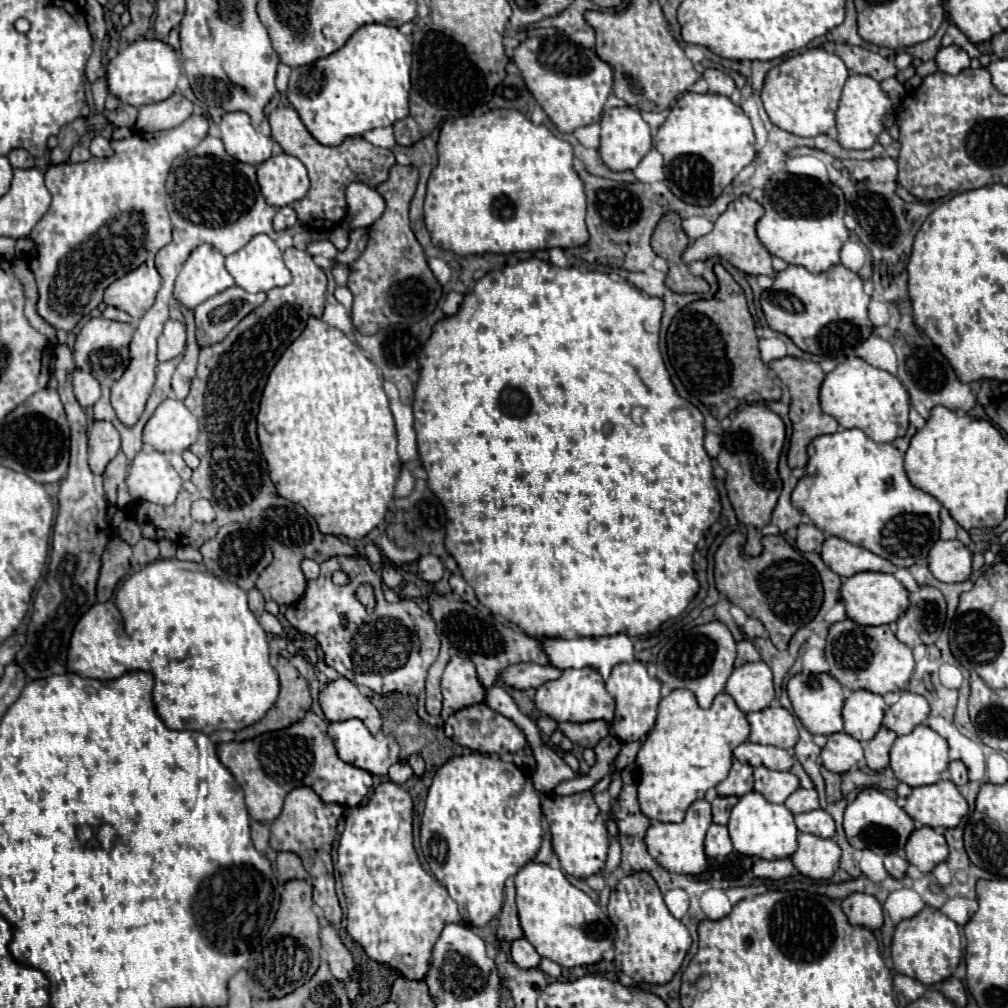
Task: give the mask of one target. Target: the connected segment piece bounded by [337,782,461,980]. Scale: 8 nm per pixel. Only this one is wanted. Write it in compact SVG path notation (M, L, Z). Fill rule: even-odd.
M381 782L373 794L369 796L367 804L361 806L361 808L347 808L345 810L347 818L345 818L345 830L341 834L341 840L339 840L339 848L337 848L337 870L341 874L341 882L343 882L343 894L345 894L345 900L347 900L347 934L363 946L365 954L371 958L371 960L377 960L381 964L387 964L395 970L401 972L401 976L405 980L425 980L425 972L429 972L429 964L433 964L433 944L437 942L437 936L441 936L441 928L445 928L445 924L459 924L461 922L461 916L459 916L459 910L457 910L457 904L455 900L449 896L447 888L435 880L431 874L427 874L417 858L417 852L413 848L413 798L407 790L403 790L399 784L395 782Z

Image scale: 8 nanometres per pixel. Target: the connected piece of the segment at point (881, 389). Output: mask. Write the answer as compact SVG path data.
M853 356L825 376L821 386L821 408L843 428L859 428L875 442L893 442L907 432L911 404L909 394L897 376Z

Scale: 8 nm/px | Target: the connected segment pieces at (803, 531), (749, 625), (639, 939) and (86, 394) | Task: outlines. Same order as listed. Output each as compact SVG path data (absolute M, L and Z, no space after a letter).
M799 524L797 534L797 548L801 552L819 552L821 544L825 542L825 534L815 524Z
M747 618L747 622L743 624L743 632L749 640L753 640L753 638L759 638L765 634L765 626L757 618Z
M645 872L623 876L611 890L607 912L617 926L615 960L619 962L621 972L641 978L647 984L667 984L683 964L691 946L691 934L687 926L665 908L655 880Z
M75 368L75 372L73 372L73 392L83 408L93 406L101 396L99 382L91 374L81 372L79 368Z

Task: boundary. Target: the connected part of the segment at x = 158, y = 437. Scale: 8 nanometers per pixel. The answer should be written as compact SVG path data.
M167 398L145 424L143 440L163 454L181 454L199 436L199 420L181 400Z

